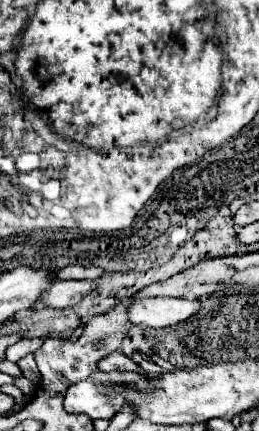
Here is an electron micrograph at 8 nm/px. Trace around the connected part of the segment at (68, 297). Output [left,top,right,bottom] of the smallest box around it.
[37,279,93,307]

